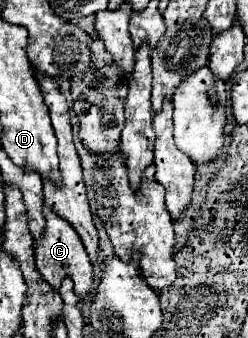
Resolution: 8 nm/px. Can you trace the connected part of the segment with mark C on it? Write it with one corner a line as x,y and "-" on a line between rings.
44,205
42,213
46,219
46,227
44,227
44,235
36,241
36,267
38,267
38,271
54,289
58,289
62,279
66,275
70,275
74,281
76,295
86,297
90,287
92,287
92,263
88,259
88,253
82,245
80,235
72,229
72,225
66,219
58,217
48,205

